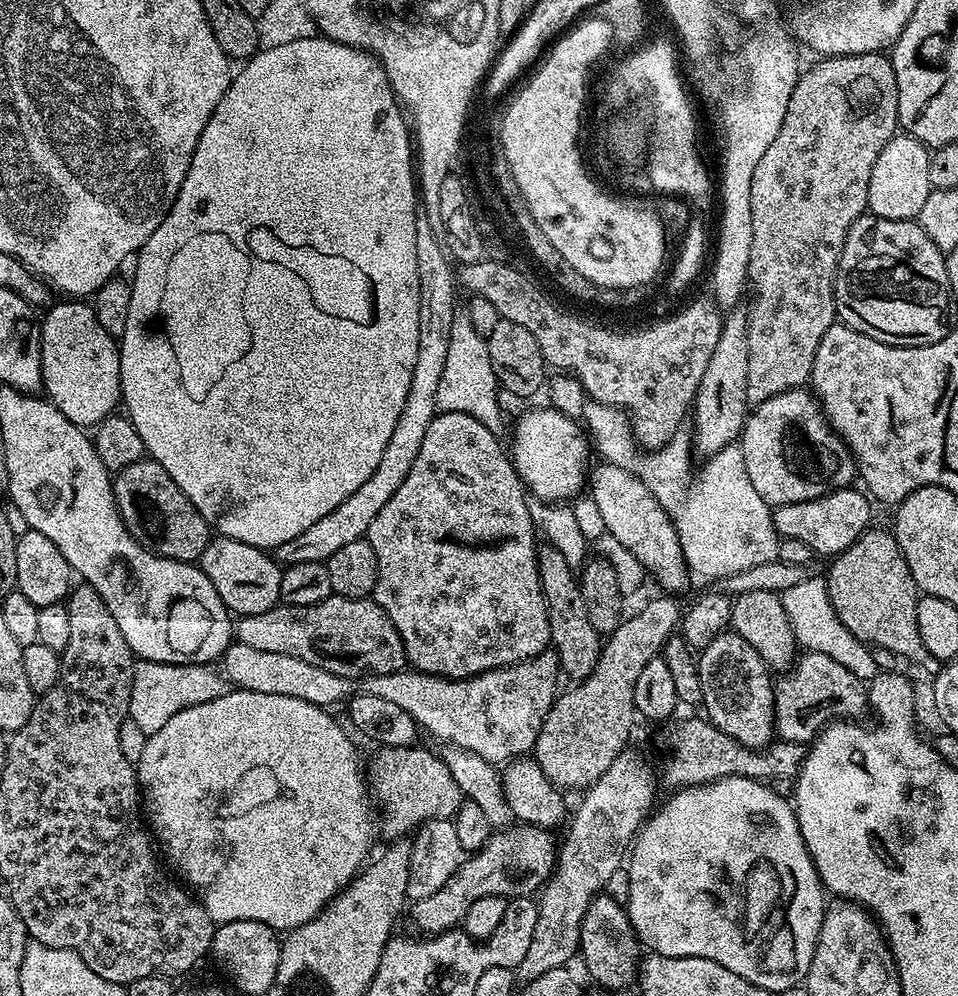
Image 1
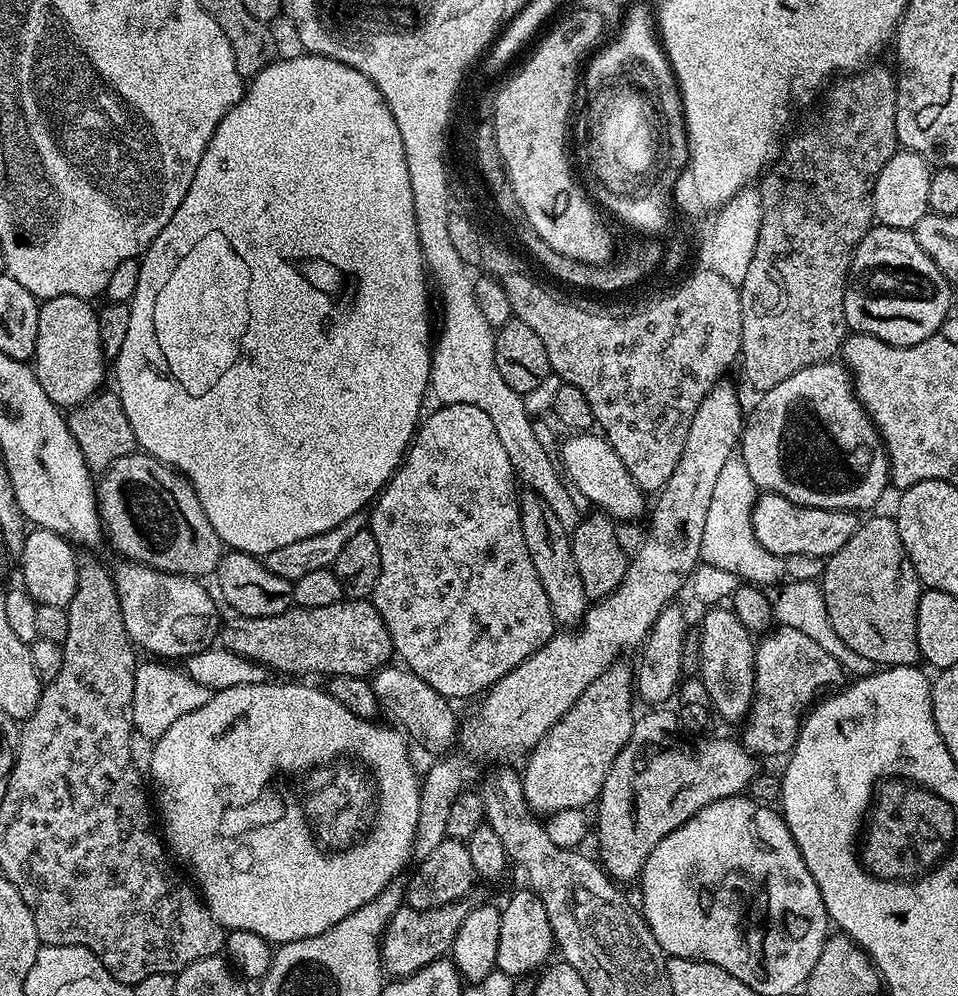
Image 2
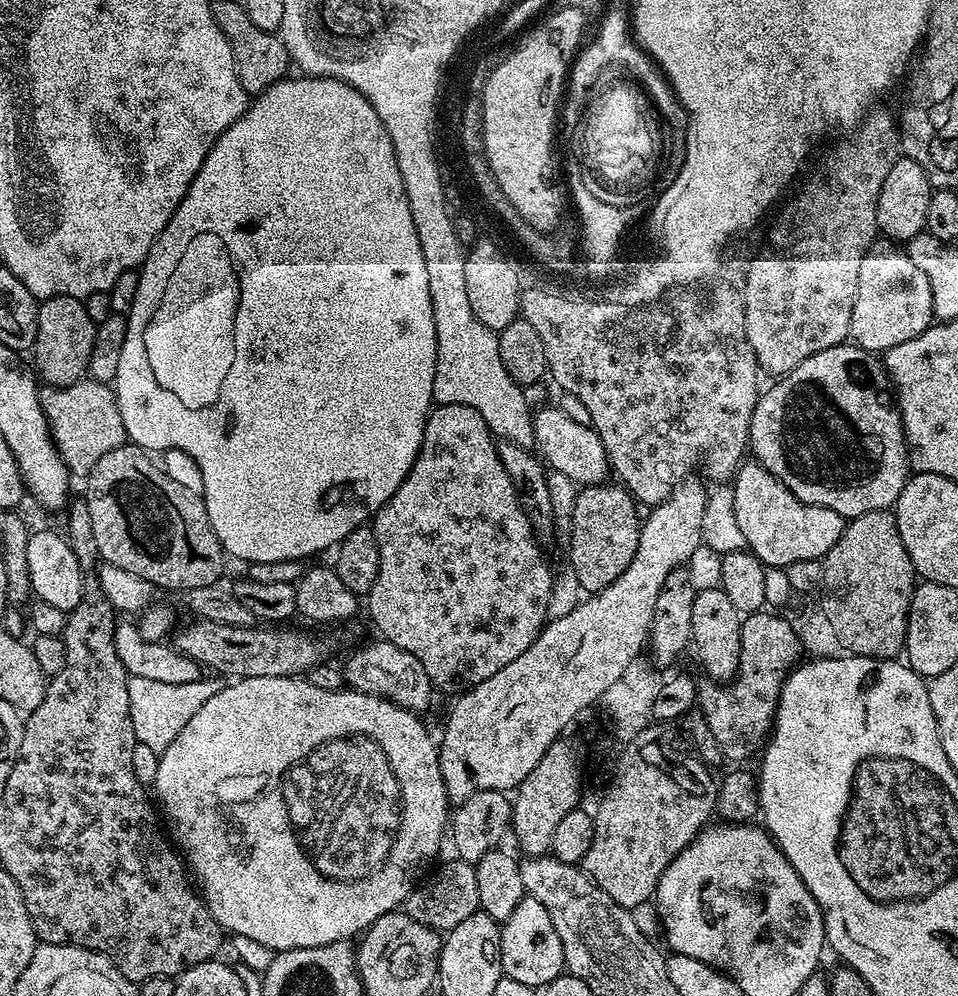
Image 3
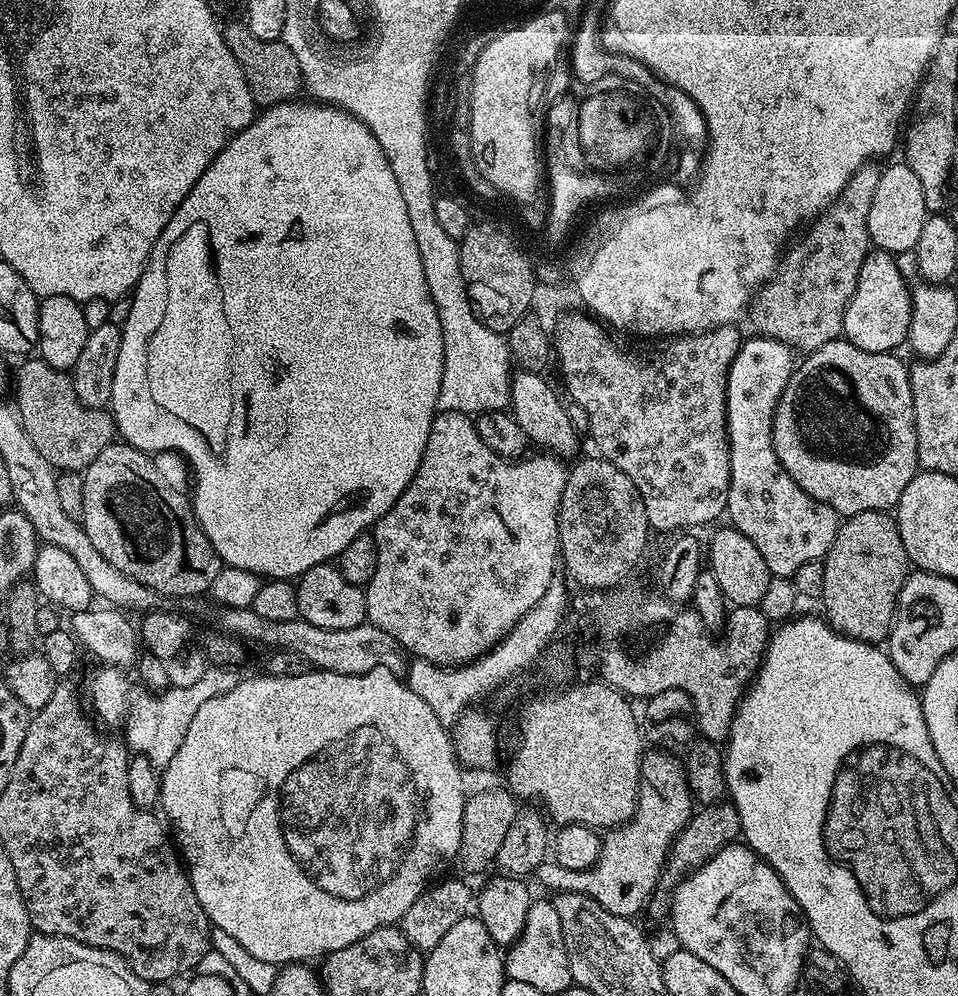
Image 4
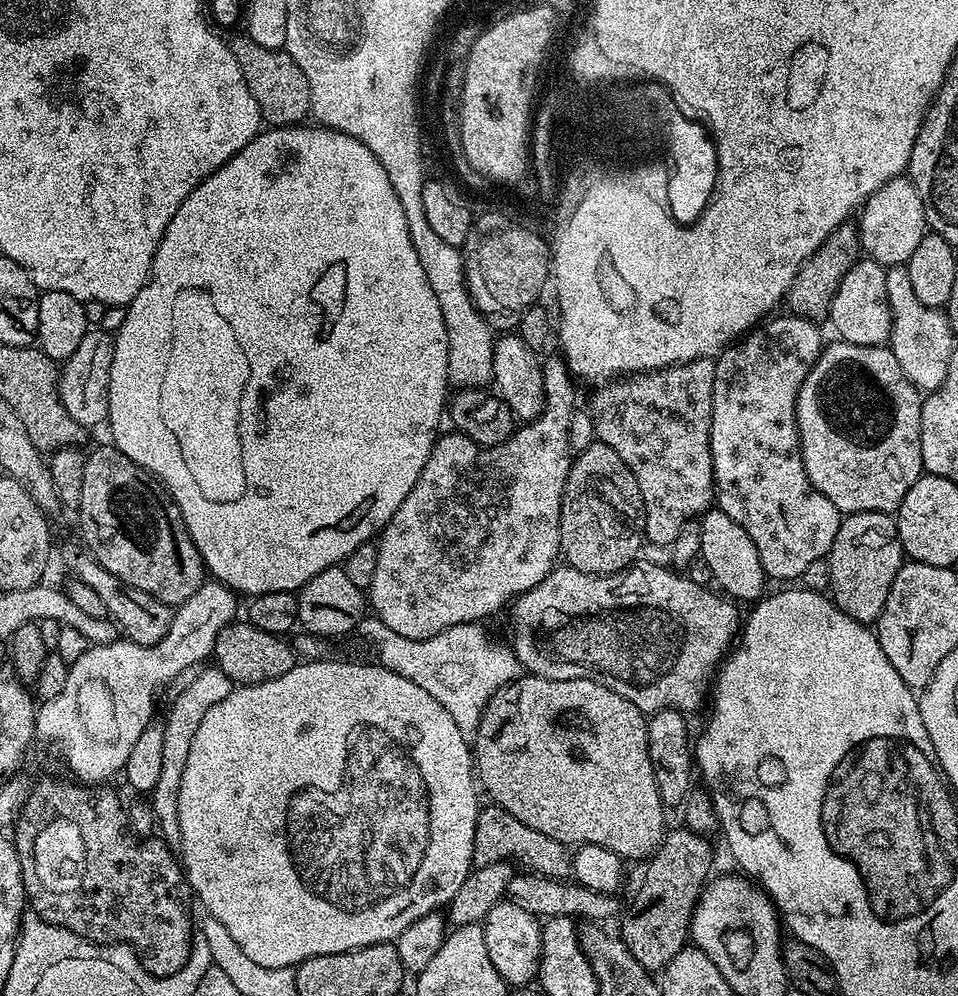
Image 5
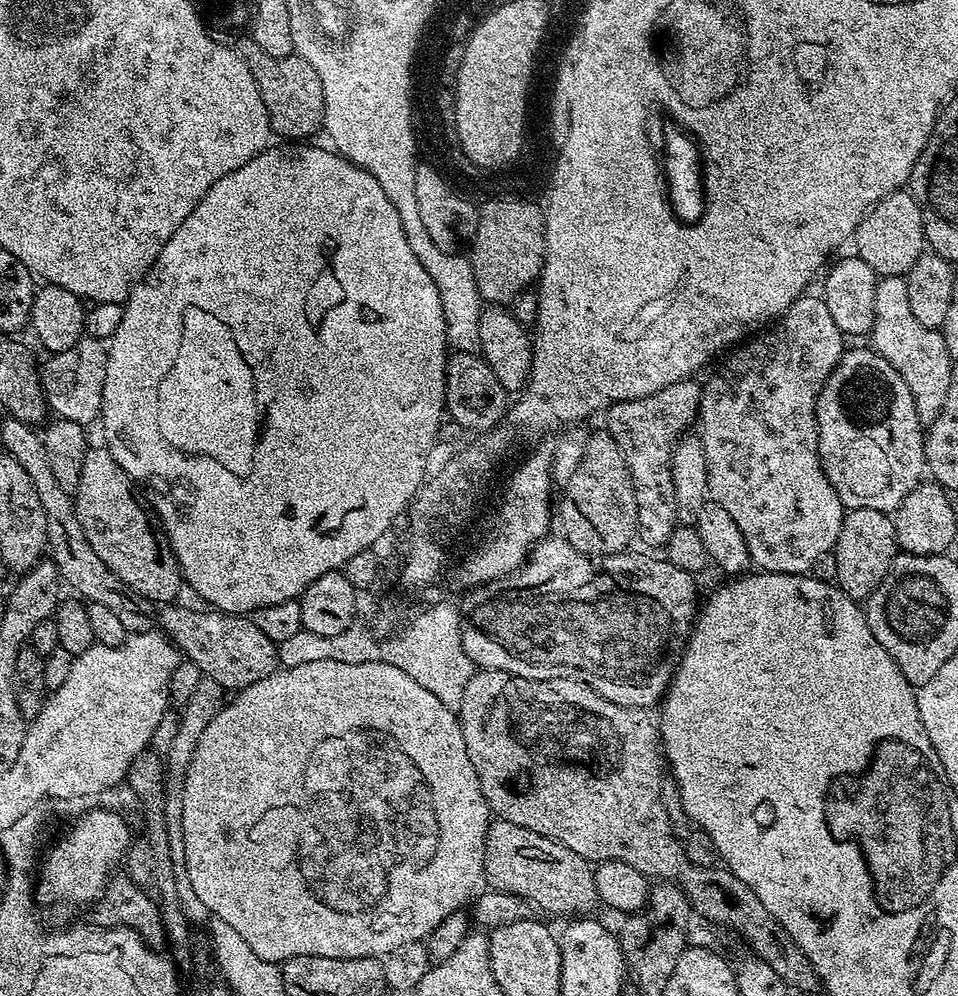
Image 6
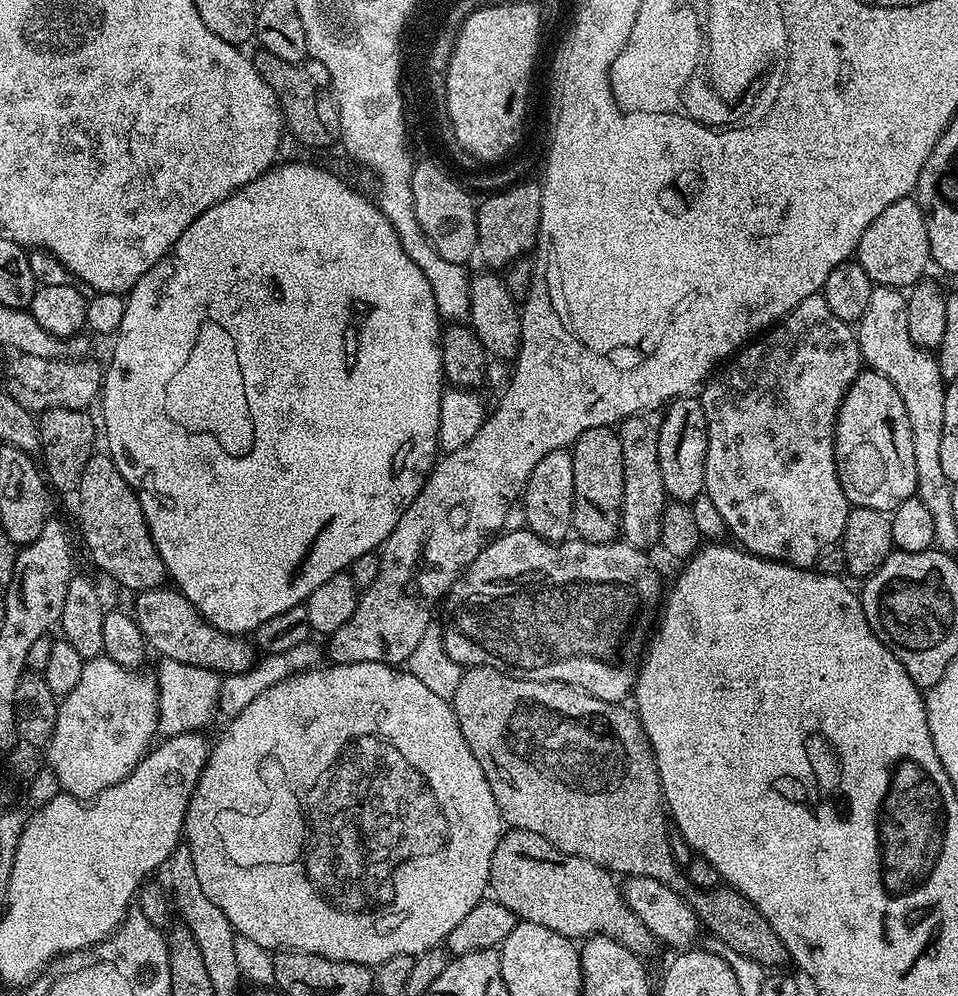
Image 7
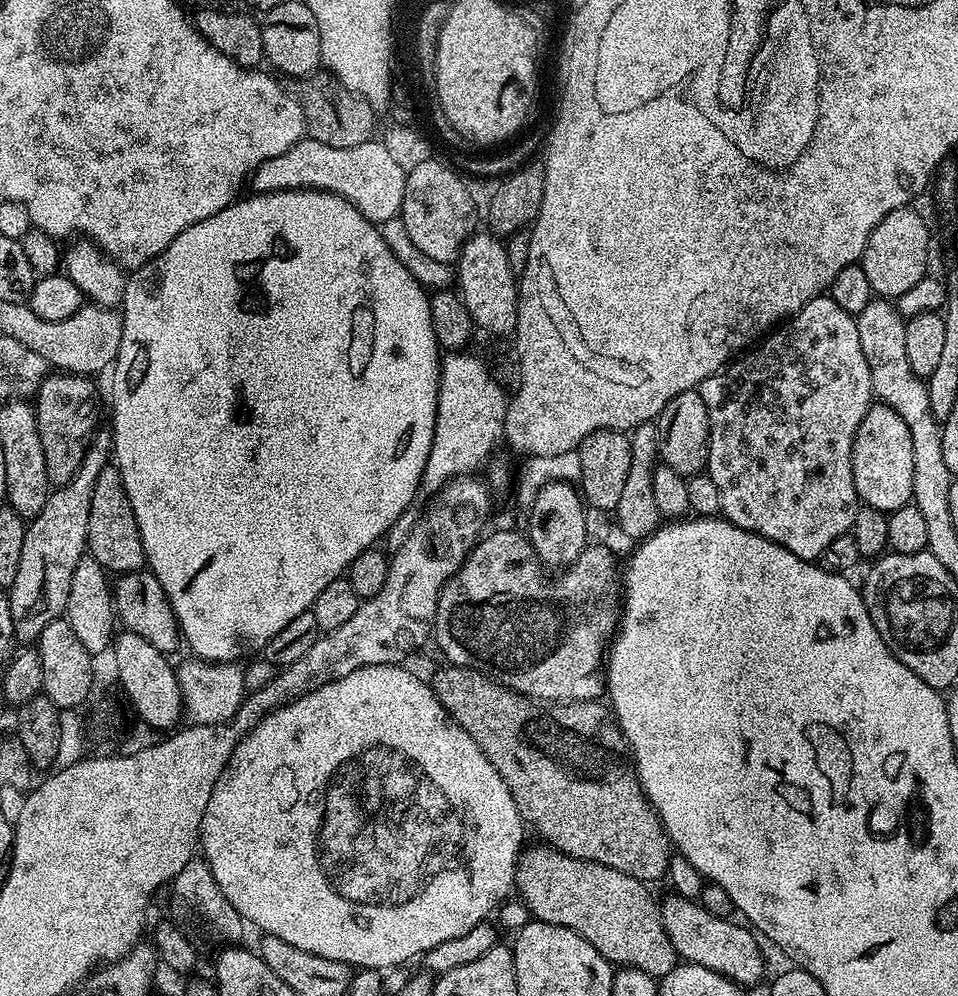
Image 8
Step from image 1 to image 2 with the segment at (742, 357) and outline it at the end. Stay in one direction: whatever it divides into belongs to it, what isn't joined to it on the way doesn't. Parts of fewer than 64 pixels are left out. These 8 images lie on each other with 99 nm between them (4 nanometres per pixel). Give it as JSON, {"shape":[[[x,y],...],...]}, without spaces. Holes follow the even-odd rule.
{"shape":[[[717,382],[713,384],[712,388],[706,394],[706,398],[702,400],[698,406],[698,410],[694,410],[694,422],[690,422],[690,434],[686,434],[686,446],[682,446],[682,458],[678,458],[678,466],[674,466],[674,474],[670,474],[670,478],[664,487],[660,489],[658,495],[655,497],[656,505],[651,505],[650,515],[647,517],[646,531],[644,532],[644,540],[641,543],[641,548],[638,551],[631,553],[630,559],[627,561],[627,568],[625,576],[621,580],[621,584],[617,586],[611,594],[604,599],[595,601],[589,607],[588,612],[584,615],[582,623],[578,630],[560,630],[557,631],[547,642],[538,649],[534,654],[530,654],[530,658],[526,658],[518,666],[514,666],[514,670],[510,670],[510,674],[506,674],[499,682],[492,685],[487,692],[483,693],[480,705],[469,714],[468,717],[461,719],[458,724],[458,748],[459,751],[464,751],[464,756],[452,756],[456,754],[445,754],[435,761],[436,764],[428,773],[423,773],[422,783],[420,786],[420,806],[418,808],[418,830],[416,837],[412,843],[412,854],[417,861],[425,860],[430,854],[434,854],[434,850],[438,850],[438,846],[444,839],[446,839],[446,818],[450,814],[450,806],[454,806],[454,802],[460,797],[461,792],[465,791],[466,784],[464,780],[472,780],[476,776],[476,764],[472,760],[477,760],[480,764],[488,764],[491,760],[500,760],[496,762],[508,762],[511,756],[516,756],[527,753],[533,748],[536,743],[542,739],[550,730],[550,726],[554,726],[554,722],[558,722],[562,718],[562,714],[566,714],[566,710],[570,710],[570,706],[574,706],[574,702],[578,702],[578,698],[582,694],[582,690],[586,690],[586,686],[590,686],[590,682],[594,682],[594,678],[598,678],[598,674],[602,674],[611,664],[617,663],[621,659],[623,652],[628,652],[631,648],[639,649],[648,637],[648,632],[655,624],[655,619],[658,618],[659,612],[668,604],[673,603],[676,595],[680,592],[680,587],[689,583],[690,577],[695,571],[698,564],[701,563],[700,551],[702,550],[702,533],[706,531],[706,513],[710,511],[710,498],[714,498],[714,485],[718,482],[718,474],[722,474],[722,466],[726,466],[726,462],[731,460],[734,453],[737,451],[740,443],[740,436],[744,432],[744,422],[746,419],[746,408],[740,405],[740,396],[736,393],[736,388],[729,382]]]}

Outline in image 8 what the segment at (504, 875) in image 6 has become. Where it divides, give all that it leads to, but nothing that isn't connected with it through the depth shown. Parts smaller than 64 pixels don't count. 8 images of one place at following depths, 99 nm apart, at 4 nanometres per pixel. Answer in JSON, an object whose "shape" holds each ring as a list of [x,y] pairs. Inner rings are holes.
{"shape":[[[551,846],[540,847],[544,848],[525,847],[520,853],[520,859],[516,862],[516,883],[514,888],[517,893],[520,891],[518,900],[527,908],[528,915],[531,919],[550,922],[554,926],[566,926],[570,930],[574,930],[582,938],[586,938],[586,942],[590,942],[590,946],[594,946],[594,950],[598,950],[598,954],[602,954],[602,958],[606,958],[608,963],[613,966],[619,966],[620,968],[637,968],[646,974],[650,974],[654,978],[663,978],[666,974],[670,974],[670,970],[675,968],[678,963],[678,957],[664,929],[664,920],[660,916],[660,908],[658,904],[652,901],[652,896],[648,893],[649,885],[645,883],[645,881],[622,874],[610,866],[602,866],[593,860],[579,860],[573,856],[567,856],[565,852],[557,852],[556,849]]]}

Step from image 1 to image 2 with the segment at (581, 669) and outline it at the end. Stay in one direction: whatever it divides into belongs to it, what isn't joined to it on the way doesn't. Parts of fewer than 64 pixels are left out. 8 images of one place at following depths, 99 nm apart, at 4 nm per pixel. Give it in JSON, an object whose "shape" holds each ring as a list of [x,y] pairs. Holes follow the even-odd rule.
{"shape":[[[521,491],[518,499],[524,545],[530,554],[530,562],[534,562],[534,571],[538,573],[538,582],[542,582],[542,590],[546,590],[552,617],[560,626],[579,625],[589,610],[590,601],[586,590],[583,589],[582,577],[574,560],[574,552],[571,550],[570,531],[566,526],[562,526],[561,521],[554,514],[554,510],[550,510],[550,506],[537,492]]]}

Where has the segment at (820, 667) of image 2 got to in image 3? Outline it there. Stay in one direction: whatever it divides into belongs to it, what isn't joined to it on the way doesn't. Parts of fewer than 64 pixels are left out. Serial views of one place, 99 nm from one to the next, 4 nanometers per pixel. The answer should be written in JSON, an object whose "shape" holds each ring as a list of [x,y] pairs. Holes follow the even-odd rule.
{"shape":[[[772,610],[747,613],[740,621],[740,665],[730,682],[704,682],[698,688],[698,710],[706,718],[711,733],[720,745],[725,761],[748,760],[763,749],[776,718],[780,691],[788,673],[796,667],[802,656],[802,647],[793,621],[783,620]]]}

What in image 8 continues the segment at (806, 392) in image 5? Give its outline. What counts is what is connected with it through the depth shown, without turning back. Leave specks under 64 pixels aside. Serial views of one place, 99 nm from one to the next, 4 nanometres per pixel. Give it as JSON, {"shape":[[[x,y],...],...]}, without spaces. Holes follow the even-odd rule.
{"shape":[[[876,402],[852,437],[852,473],[856,495],[861,505],[876,507],[891,514],[906,506],[914,486],[914,446],[910,442],[910,426],[898,418],[890,406]]]}

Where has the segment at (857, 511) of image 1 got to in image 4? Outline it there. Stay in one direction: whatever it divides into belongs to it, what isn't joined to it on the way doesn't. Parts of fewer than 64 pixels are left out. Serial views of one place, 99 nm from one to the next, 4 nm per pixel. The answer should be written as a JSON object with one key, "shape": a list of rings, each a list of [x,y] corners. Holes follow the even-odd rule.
{"shape":[[[753,335],[753,340],[745,339],[730,366],[728,385],[726,386],[726,422],[728,423],[728,449],[730,450],[730,494],[728,495],[728,511],[726,513],[731,527],[737,529],[754,546],[762,558],[766,558],[766,566],[773,577],[791,578],[794,570],[805,562],[823,560],[834,542],[836,531],[842,523],[841,517],[830,506],[810,498],[790,474],[778,462],[778,454],[774,451],[772,441],[772,419],[776,404],[782,398],[782,390],[786,382],[790,382],[794,371],[793,349],[769,336]]]}

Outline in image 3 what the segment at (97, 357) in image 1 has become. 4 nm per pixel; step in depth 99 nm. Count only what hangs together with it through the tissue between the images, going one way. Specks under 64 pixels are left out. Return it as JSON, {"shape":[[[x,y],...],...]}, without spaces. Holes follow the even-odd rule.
{"shape":[[[55,296],[49,300],[39,301],[36,309],[36,342],[34,345],[36,364],[34,363],[34,368],[38,373],[39,379],[45,385],[54,388],[66,388],[69,384],[75,384],[77,380],[85,379],[88,363],[90,362],[90,354],[94,350],[97,325],[97,321],[95,319],[92,320],[91,314],[88,313],[88,306],[85,301],[75,300],[69,296]]]}

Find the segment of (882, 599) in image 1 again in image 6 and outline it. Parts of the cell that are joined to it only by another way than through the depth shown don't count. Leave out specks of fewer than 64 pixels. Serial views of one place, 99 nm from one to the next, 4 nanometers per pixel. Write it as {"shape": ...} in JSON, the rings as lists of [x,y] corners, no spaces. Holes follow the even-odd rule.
{"shape":[[[865,507],[849,509],[843,518],[842,530],[839,531],[838,542],[835,543],[833,552],[837,563],[837,587],[852,600],[865,601],[881,584],[882,578],[889,572],[893,558],[898,554],[892,516]]]}

